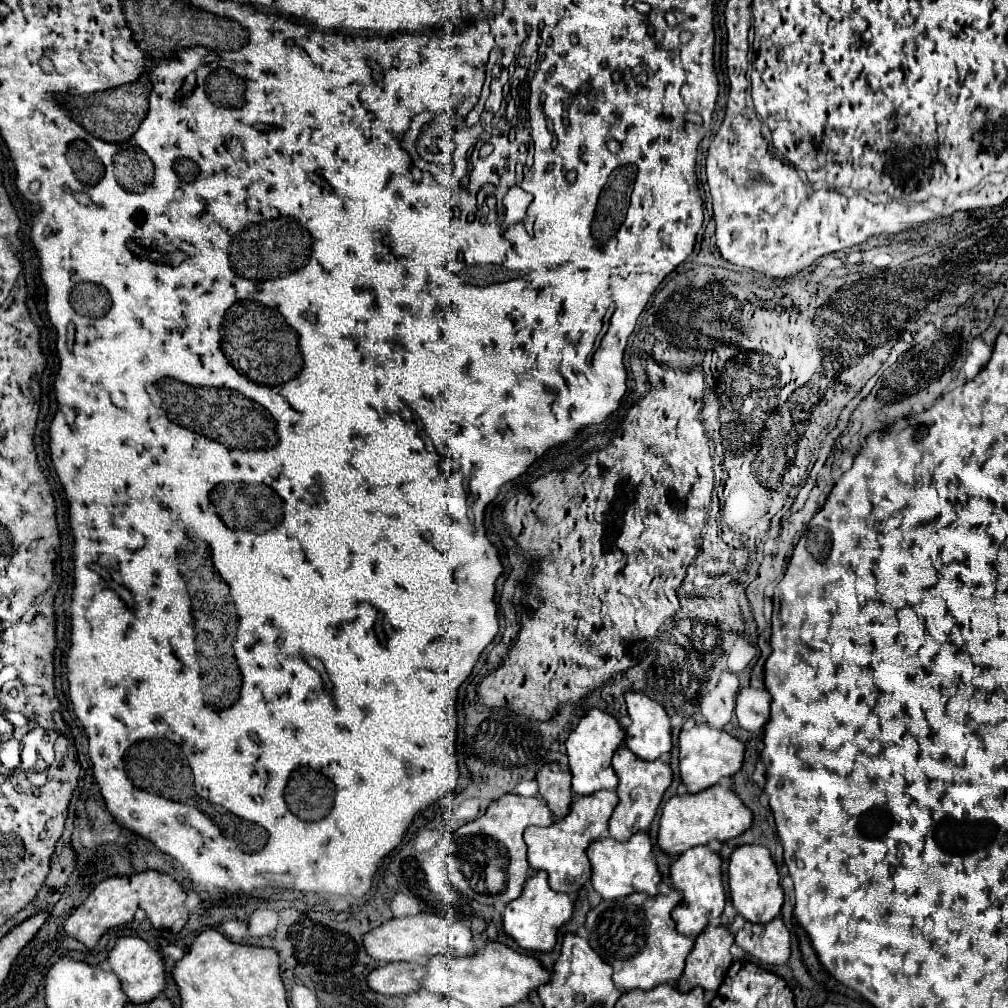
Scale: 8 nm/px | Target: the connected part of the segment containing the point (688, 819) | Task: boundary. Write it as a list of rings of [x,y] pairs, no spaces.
[[[716,784],[698,794],[676,794],[664,804],[658,830],[658,846],[670,858],[676,858],[694,846],[710,844],[714,840],[726,842],[730,838],[736,838],[742,832],[746,832],[750,824],[752,824],[752,810],[744,806],[744,802],[736,796],[732,786]]]

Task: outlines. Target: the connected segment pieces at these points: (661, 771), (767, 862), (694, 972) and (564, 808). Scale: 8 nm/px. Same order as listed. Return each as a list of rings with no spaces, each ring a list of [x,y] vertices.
[[[622,746],[616,754],[614,754],[614,760],[612,760],[612,766],[618,774],[618,806],[610,818],[610,836],[618,842],[628,842],[632,834],[640,832],[640,830],[648,830],[648,826],[652,824],[656,812],[658,812],[658,806],[662,802],[662,796],[664,792],[668,790],[668,786],[672,784],[672,768],[670,764],[662,762],[662,760],[654,760],[654,762],[646,762],[642,758],[636,758],[626,746]]]
[[[746,844],[732,852],[730,866],[728,866],[728,886],[736,912],[752,924],[768,924],[782,910],[784,892],[780,886],[780,876],[768,848],[764,846]]]
[[[706,926],[686,958],[684,974],[678,980],[678,990],[690,992],[696,986],[712,992],[718,990],[732,964],[732,944],[734,934],[728,926]]]
[[[546,764],[542,770],[536,774],[538,786],[540,786],[540,796],[546,800],[548,808],[552,814],[560,820],[570,812],[570,804],[574,800],[572,788],[570,788],[570,770],[562,764]]]

